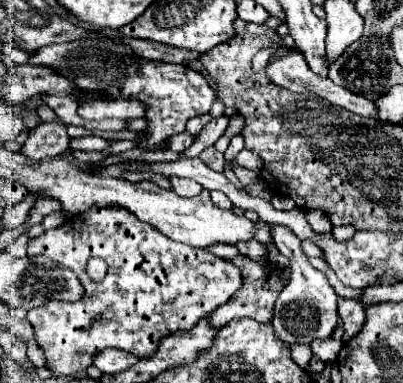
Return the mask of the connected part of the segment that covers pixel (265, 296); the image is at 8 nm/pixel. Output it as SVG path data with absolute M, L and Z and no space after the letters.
M238 254L236 258L228 260L228 262L234 262L240 270L242 270L242 288L222 306L218 306L212 314L210 314L210 326L214 328L220 328L224 324L228 324L230 320L234 318L254 318L258 322L270 322L272 318L272 310L274 310L274 302L280 294L280 290L288 284L288 274L284 272L284 268L278 268L274 270L270 266L270 262L260 262L260 260L252 260L248 256L242 256Z

